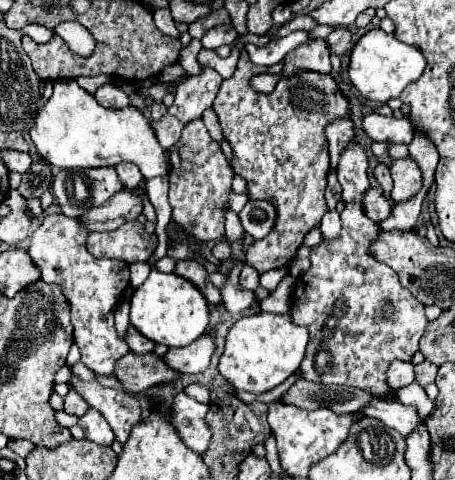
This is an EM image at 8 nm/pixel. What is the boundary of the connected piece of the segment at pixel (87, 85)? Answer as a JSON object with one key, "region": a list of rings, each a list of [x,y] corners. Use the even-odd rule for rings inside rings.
{"region":[[[104,74],[98,76],[81,76],[81,78],[77,78],[77,84],[79,84],[81,88],[85,88],[87,92],[91,92],[91,94],[108,82],[108,76]]]}

